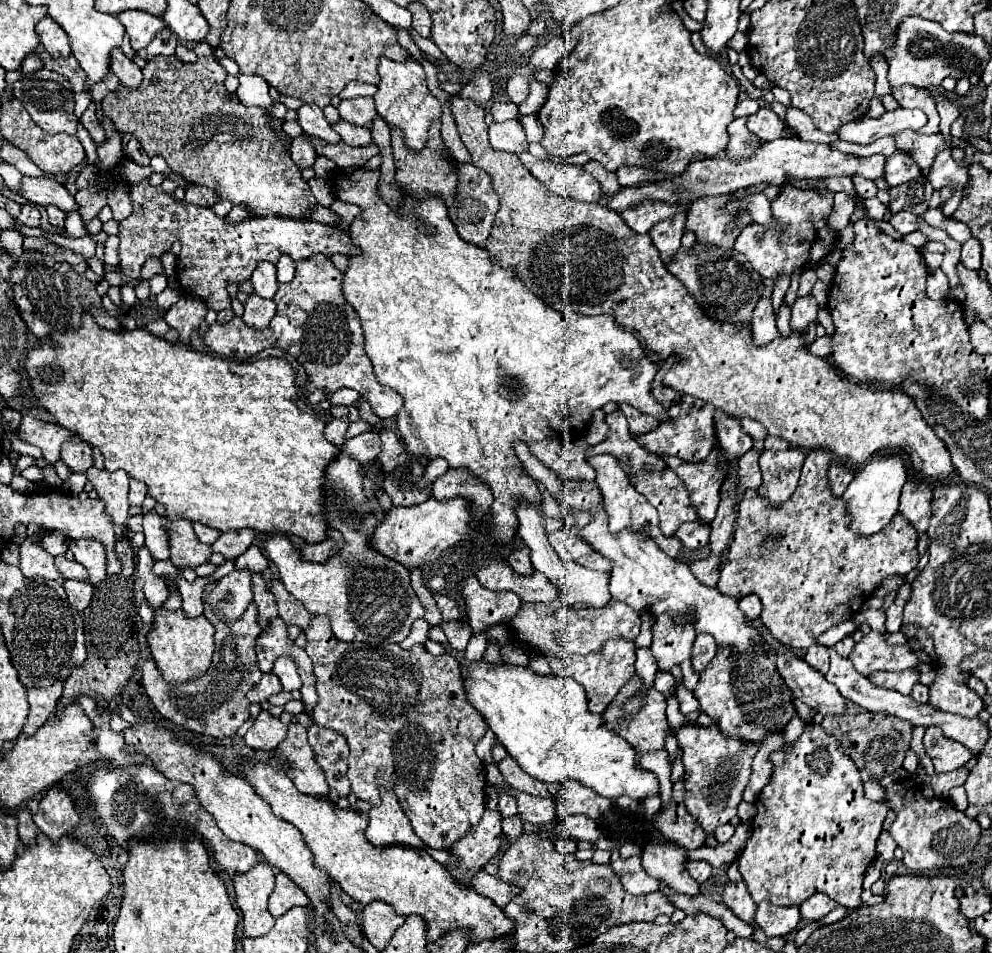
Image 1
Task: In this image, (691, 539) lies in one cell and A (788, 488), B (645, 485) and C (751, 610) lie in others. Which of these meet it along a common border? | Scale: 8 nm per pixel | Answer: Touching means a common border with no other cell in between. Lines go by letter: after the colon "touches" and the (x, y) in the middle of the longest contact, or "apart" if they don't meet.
A: apart
B: touches (682, 524)
C: apart

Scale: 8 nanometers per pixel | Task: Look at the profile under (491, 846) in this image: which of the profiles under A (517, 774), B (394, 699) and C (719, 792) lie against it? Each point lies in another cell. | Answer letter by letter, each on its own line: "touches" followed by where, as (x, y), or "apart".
A: apart
B: touches (470, 832)
C: apart

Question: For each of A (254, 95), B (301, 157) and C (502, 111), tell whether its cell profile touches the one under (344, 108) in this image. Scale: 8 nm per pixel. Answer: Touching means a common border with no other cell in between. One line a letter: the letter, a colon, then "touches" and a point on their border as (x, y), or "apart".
A: apart
B: apart
C: apart

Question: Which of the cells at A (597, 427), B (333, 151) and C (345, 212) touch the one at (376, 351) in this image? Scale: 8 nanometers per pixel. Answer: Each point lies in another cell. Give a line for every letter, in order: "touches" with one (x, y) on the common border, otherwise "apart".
A: touches (594, 412)
B: touches (350, 167)
C: touches (353, 204)

